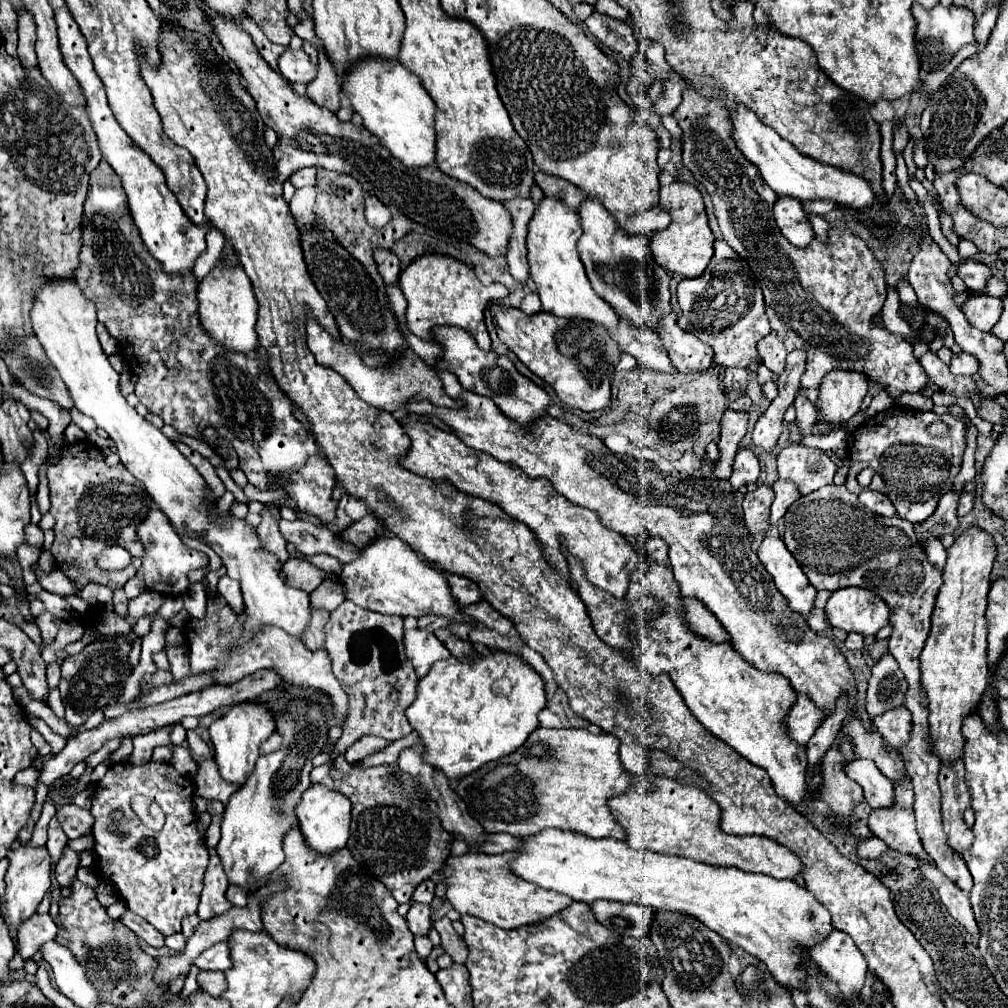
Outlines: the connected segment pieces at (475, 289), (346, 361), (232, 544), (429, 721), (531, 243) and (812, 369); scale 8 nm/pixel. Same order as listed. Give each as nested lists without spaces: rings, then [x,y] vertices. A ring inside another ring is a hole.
[[[423,255],[419,261],[413,261],[405,271],[399,275],[399,287],[407,299],[407,313],[405,321],[413,335],[425,341],[433,341],[435,327],[459,327],[465,329],[483,351],[491,351],[491,339],[485,327],[485,307],[493,301],[499,301],[509,295],[505,285],[491,283],[483,285],[471,267],[459,263],[457,259],[443,257],[443,255]]]
[[[313,317],[309,319],[309,327],[307,327],[307,345],[315,355],[317,363],[335,369],[339,375],[347,379],[347,383],[357,391],[357,395],[363,401],[381,407],[389,413],[403,409],[403,401],[407,401],[407,397],[415,397],[415,393],[423,393],[423,397],[431,397],[435,405],[451,405],[451,401],[443,397],[443,389],[439,389],[439,381],[435,381],[435,369],[429,369],[411,349],[407,349],[407,357],[403,357],[403,369],[399,369],[399,373],[379,373],[379,369],[367,369],[367,365],[363,365],[363,359],[355,353],[355,349],[351,349],[351,345],[343,341],[335,341]]]
[[[55,281],[43,285],[31,311],[33,331],[43,345],[49,361],[59,371],[75,407],[91,417],[97,427],[103,427],[115,441],[121,463],[143,481],[147,493],[169,517],[171,525],[179,535],[195,537],[205,541],[227,567],[227,575],[241,583],[245,601],[245,623],[243,637],[251,639],[263,627],[273,625],[287,631],[293,637],[303,637],[305,627],[311,619],[309,597],[305,591],[285,585],[279,579],[275,565],[259,565],[259,561],[277,561],[271,553],[261,553],[257,533],[245,523],[245,519],[227,517],[219,519],[217,509],[209,509],[205,501],[205,481],[197,469],[179,453],[155,425],[141,417],[135,407],[127,403],[119,387],[119,373],[111,367],[107,355],[101,351],[95,325],[95,305],[85,299],[83,291],[75,281]]]
[[[493,651],[489,657],[481,657],[479,665],[463,665],[463,661],[455,661],[455,657],[435,663],[429,675],[419,681],[417,699],[407,707],[405,715],[413,731],[419,733],[419,741],[423,745],[423,761],[433,765],[433,769],[441,771],[447,779],[459,781],[481,769],[485,763],[497,761],[499,757],[517,751],[539,727],[537,713],[543,707],[545,691],[539,673],[535,673],[531,665],[523,663],[515,655]]]
[[[545,197],[533,213],[529,235],[527,235],[527,249],[529,249],[527,259],[529,259],[531,279],[537,285],[543,311],[565,319],[593,321],[605,327],[613,337],[619,317],[615,317],[615,311],[609,305],[605,305],[599,297],[595,297],[589,279],[585,275],[585,267],[579,259],[579,251],[577,251],[579,237],[581,237],[579,215],[571,213],[571,209],[563,205],[563,201]]]
[[[685,89],[683,101],[673,111],[673,117],[683,129],[685,167],[693,173],[693,177],[699,183],[705,185],[707,193],[711,195],[723,239],[749,263],[751,271],[755,273],[763,289],[765,313],[771,323],[771,333],[757,343],[759,355],[763,357],[763,365],[767,365],[775,375],[781,375],[785,369],[787,355],[795,349],[801,349],[807,353],[807,371],[803,373],[803,383],[801,383],[807,389],[819,389],[823,377],[829,371],[843,369],[867,375],[869,381],[879,383],[893,399],[899,399],[905,393],[917,393],[929,381],[927,375],[923,373],[923,367],[913,357],[913,345],[907,343],[901,335],[871,325],[871,317],[875,313],[881,313],[881,307],[887,297],[885,271],[881,263],[873,257],[873,251],[867,247],[867,243],[861,237],[843,229],[829,229],[827,239],[813,237],[813,241],[807,247],[797,247],[791,245],[787,239],[783,239],[769,213],[763,213],[763,191],[767,191],[767,183],[763,181],[763,177],[759,177],[755,165],[751,165],[739,153],[739,149],[735,149],[735,143],[731,141],[731,125],[727,125],[725,121],[727,117],[723,113],[725,105],[723,107],[717,103],[709,105],[705,97],[707,95],[695,93],[693,89]]]

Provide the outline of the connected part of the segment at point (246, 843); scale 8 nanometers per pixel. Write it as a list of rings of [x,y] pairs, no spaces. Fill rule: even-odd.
[[[307,701],[291,703],[287,713],[277,721],[283,735],[283,747],[277,753],[259,757],[251,781],[239,793],[233,793],[221,821],[221,841],[217,855],[231,885],[249,891],[251,881],[263,881],[285,861],[283,839],[299,823],[295,807],[301,795],[311,787],[311,757],[321,753],[327,741],[327,725],[319,705]]]

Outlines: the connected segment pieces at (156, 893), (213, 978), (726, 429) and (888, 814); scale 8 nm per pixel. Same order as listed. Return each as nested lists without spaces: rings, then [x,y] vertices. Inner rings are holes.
[[[115,763],[109,767],[105,777],[97,783],[95,795],[91,799],[91,813],[95,817],[93,823],[93,851],[97,859],[97,873],[101,881],[111,883],[119,897],[125,901],[125,905],[141,915],[147,923],[151,923],[161,935],[169,937],[175,933],[181,933],[181,919],[187,915],[197,913],[199,905],[199,895],[203,891],[203,875],[209,865],[209,853],[203,843],[203,833],[197,827],[195,819],[195,809],[193,809],[193,793],[195,785],[189,777],[181,775],[171,763],[143,763],[143,765],[133,765],[133,763]],[[131,793],[145,795],[153,799],[167,815],[167,821],[161,831],[151,831],[141,823],[141,819],[131,811]],[[121,809],[125,817],[115,823],[111,821],[111,811]]]
[[[203,971],[203,973],[197,975],[197,983],[211,997],[219,997],[223,993],[223,989],[225,989],[225,977],[223,977],[223,973]]]
[[[729,409],[723,415],[721,439],[719,439],[721,459],[717,461],[717,467],[715,467],[717,479],[729,479],[733,457],[735,457],[735,453],[739,449],[737,445],[743,439],[743,435],[747,433],[747,421],[749,421],[749,413],[743,413],[743,411],[731,411]]]
[[[909,776],[896,785],[895,799],[889,807],[873,809],[869,815],[869,831],[883,839],[891,849],[927,859],[915,829],[914,792]]]

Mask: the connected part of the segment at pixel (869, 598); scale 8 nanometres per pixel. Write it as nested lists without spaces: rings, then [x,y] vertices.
[[[845,587],[831,595],[825,613],[833,627],[875,635],[889,623],[889,607],[873,591],[861,587]]]

